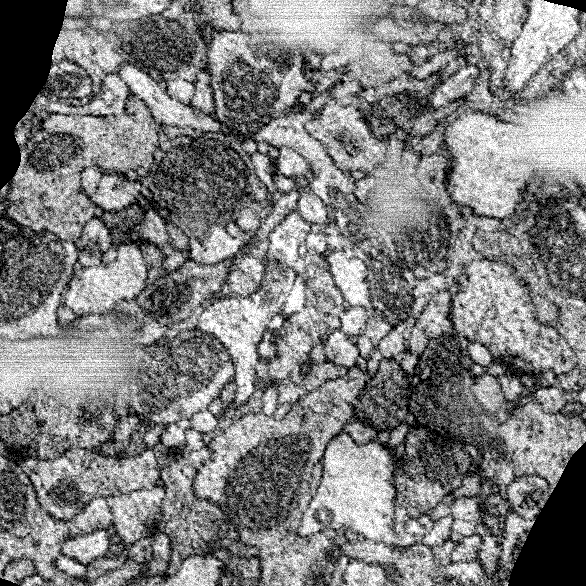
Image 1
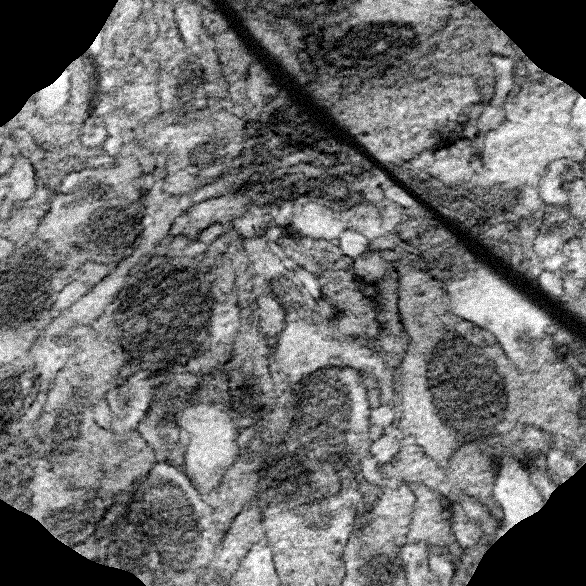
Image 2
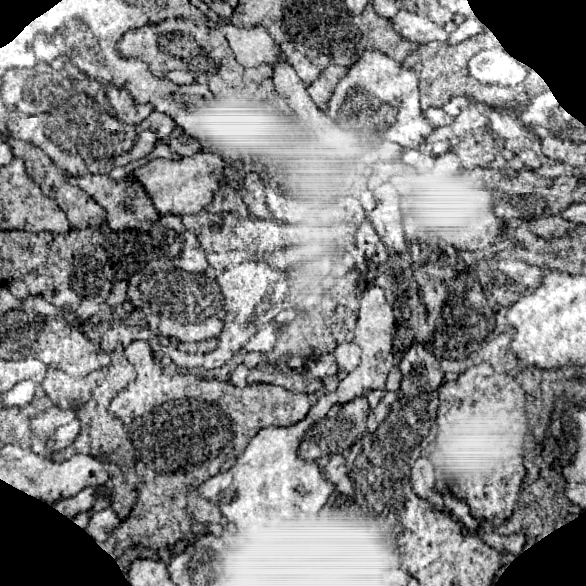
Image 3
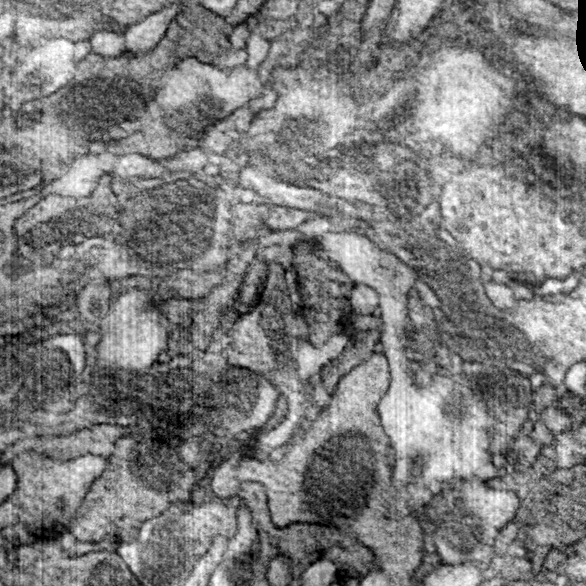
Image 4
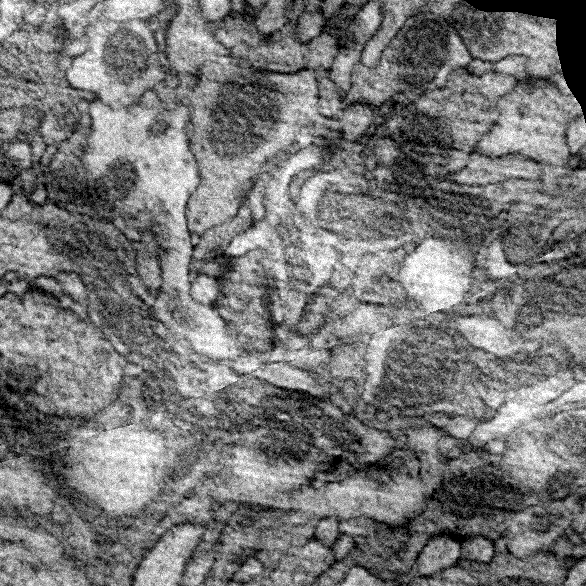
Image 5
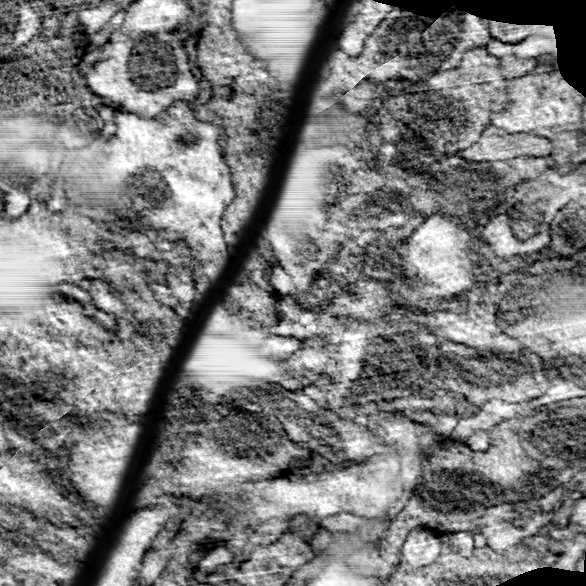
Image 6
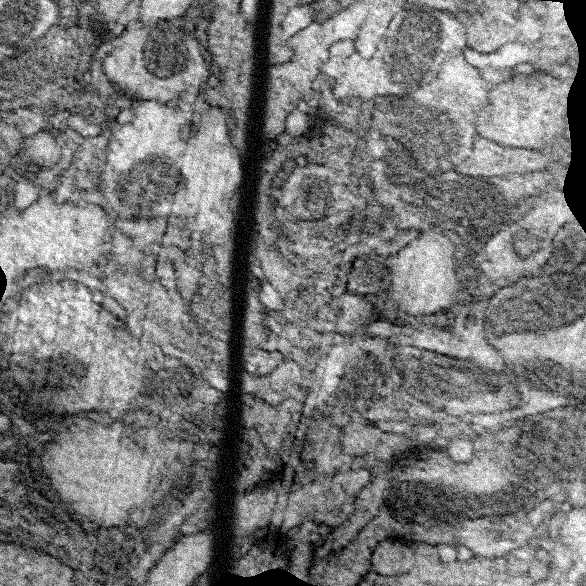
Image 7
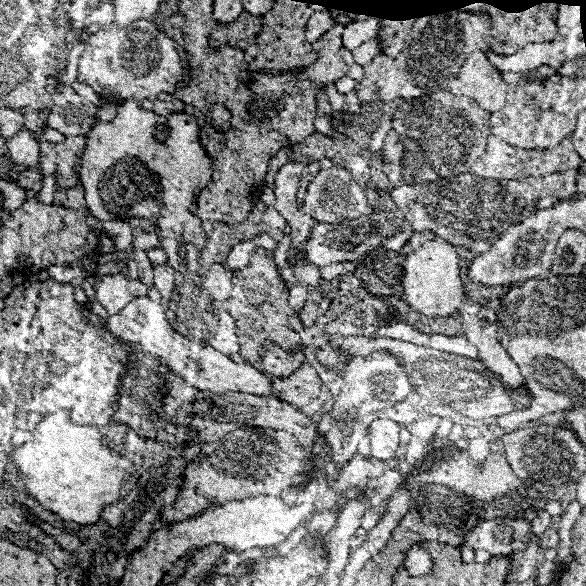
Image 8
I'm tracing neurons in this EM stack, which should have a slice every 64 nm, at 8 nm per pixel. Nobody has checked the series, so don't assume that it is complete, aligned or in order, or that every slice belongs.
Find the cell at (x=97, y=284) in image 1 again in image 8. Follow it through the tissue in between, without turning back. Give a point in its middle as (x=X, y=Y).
(x=433, y=285)

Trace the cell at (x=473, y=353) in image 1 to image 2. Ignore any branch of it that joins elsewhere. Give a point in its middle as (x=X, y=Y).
(x=424, y=159)

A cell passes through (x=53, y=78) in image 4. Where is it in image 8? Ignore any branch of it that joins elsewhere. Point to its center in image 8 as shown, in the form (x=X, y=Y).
(x=502, y=538)

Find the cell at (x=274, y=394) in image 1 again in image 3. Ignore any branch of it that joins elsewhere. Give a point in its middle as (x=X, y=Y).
(x=239, y=377)

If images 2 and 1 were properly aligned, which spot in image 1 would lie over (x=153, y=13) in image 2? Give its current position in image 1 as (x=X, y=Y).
(x=462, y=37)

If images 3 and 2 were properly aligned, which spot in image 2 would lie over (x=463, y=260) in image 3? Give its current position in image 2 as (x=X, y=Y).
(x=257, y=129)

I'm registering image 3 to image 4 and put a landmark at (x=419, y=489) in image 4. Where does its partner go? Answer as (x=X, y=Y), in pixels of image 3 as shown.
(x=217, y=507)

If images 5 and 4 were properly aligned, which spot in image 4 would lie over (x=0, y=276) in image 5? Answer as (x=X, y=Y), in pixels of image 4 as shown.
(x=570, y=296)

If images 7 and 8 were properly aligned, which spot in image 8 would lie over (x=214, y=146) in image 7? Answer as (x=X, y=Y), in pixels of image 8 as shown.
(x=187, y=144)

